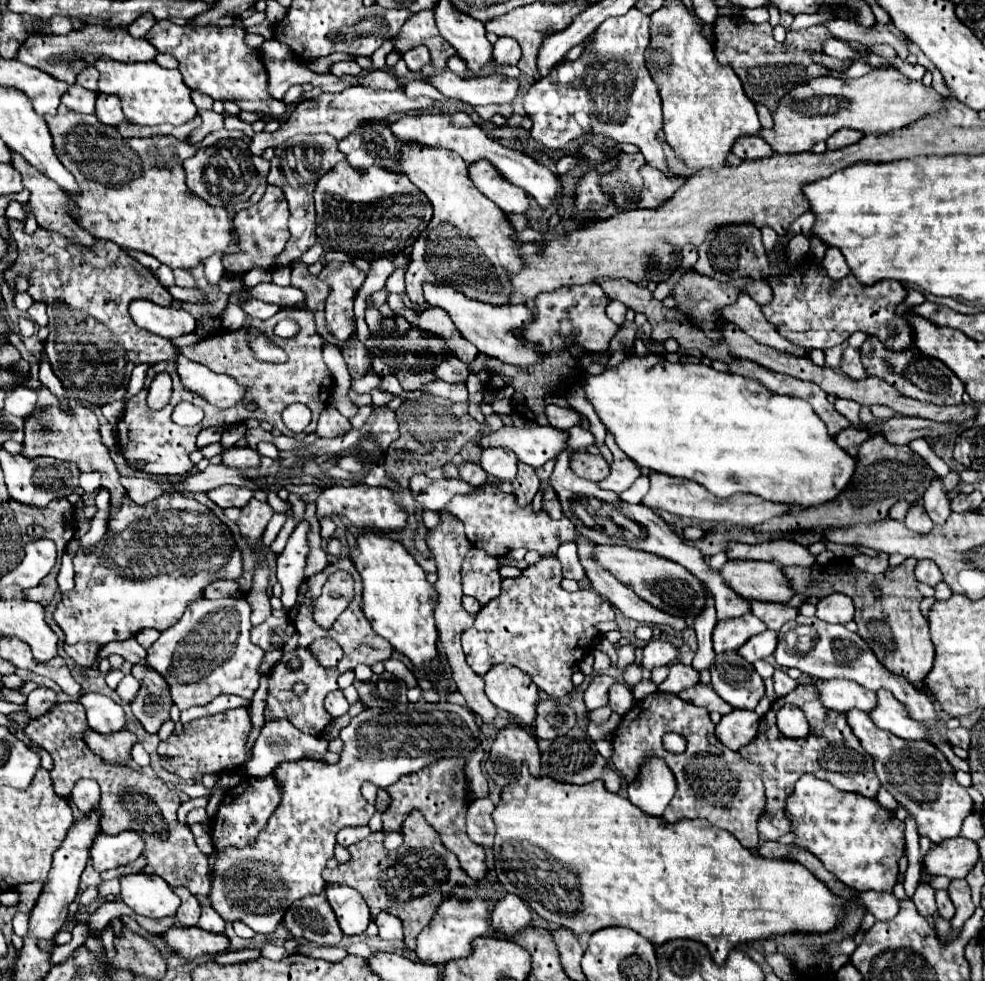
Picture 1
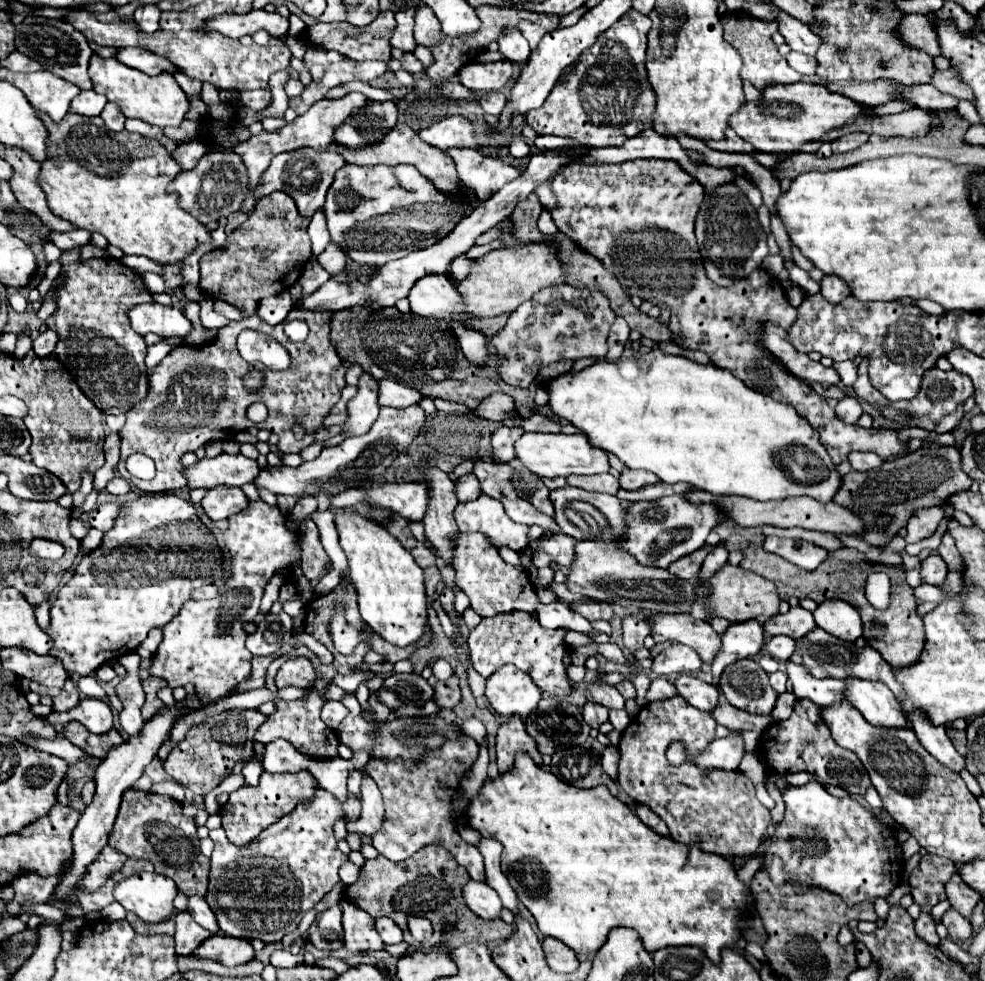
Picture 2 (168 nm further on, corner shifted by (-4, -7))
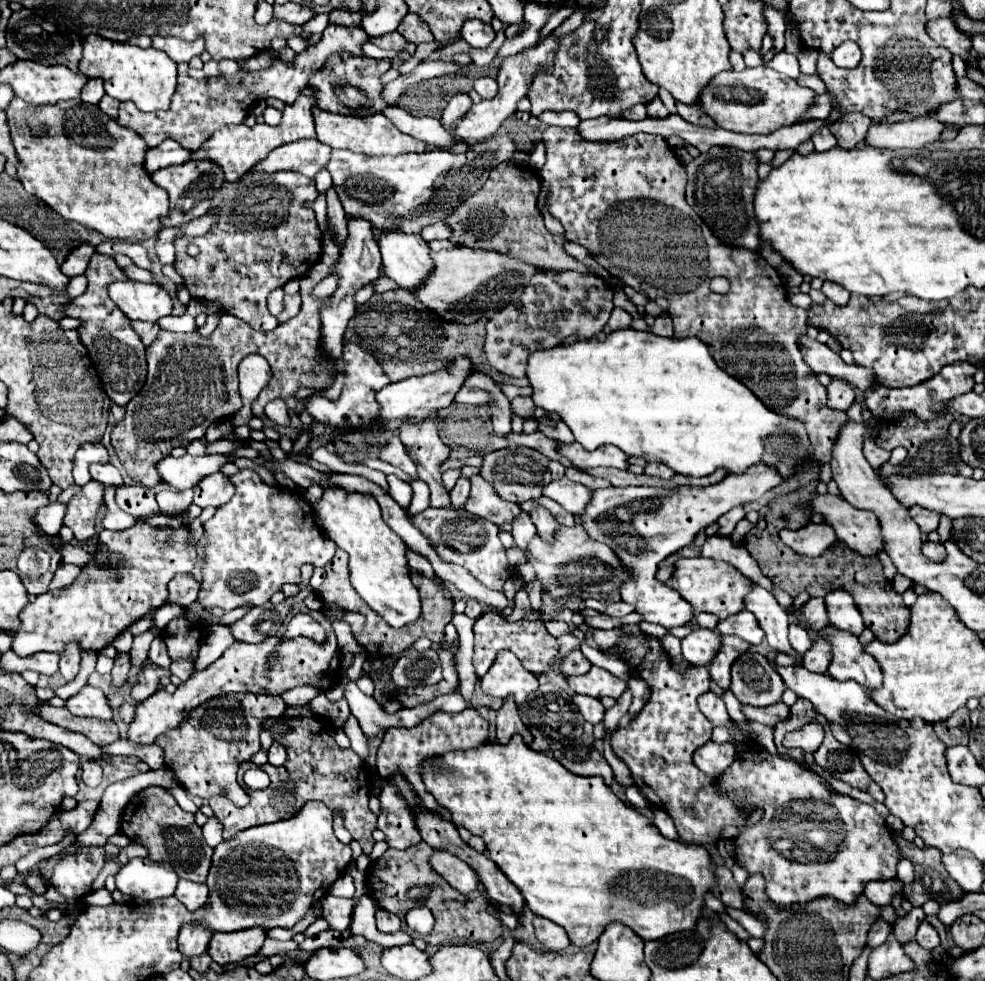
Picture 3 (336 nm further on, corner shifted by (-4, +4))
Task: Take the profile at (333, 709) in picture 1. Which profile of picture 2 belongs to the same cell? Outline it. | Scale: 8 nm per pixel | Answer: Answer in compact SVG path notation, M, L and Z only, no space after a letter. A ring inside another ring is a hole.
M326 702L324 704L324 708L322 708L322 720L326 722L326 726L328 728L332 728L332 730L336 730L338 726L340 726L340 722L346 718L346 714L348 714L348 710L340 704L340 702Z

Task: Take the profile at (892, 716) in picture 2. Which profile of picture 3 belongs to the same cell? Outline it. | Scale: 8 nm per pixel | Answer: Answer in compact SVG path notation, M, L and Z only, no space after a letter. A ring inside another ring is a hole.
M830 627L822 629L820 633L830 637L834 649L834 657L828 667L830 677L838 681L852 679L862 687L866 687L868 691L882 687L882 669L874 661L874 657L862 649L856 635L840 633L838 629L830 629Z

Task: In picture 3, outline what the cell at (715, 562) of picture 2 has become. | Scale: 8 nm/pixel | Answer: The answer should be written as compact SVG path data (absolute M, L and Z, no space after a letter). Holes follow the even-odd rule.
M742 507L730 509L726 515L722 515L722 517L718 519L718 533L716 533L716 535L720 535L720 537L730 537L732 531L734 531L734 527L736 527L736 523L738 523L740 519L744 519L744 509L742 509Z

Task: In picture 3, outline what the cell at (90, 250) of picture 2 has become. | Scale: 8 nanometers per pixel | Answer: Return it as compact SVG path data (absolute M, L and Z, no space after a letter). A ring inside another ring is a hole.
M80 243L76 249L72 249L68 255L66 255L66 261L60 265L62 273L66 277L76 277L76 275L82 275L88 267L88 261L90 257L94 255L94 247L90 243Z

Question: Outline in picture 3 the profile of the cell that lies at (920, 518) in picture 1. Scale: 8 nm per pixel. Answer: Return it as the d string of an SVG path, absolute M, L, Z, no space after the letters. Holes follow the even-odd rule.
M920 505L910 507L910 517L918 523L920 531L924 531L924 533L934 531L938 527L938 519L940 519L938 513L934 513L934 511L926 509L926 507L920 507Z

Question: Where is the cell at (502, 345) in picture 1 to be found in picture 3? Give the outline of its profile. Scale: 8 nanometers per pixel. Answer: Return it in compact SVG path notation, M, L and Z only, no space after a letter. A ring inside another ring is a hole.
M402 231L382 233L378 245L382 247L382 265L398 287L414 291L426 283L434 271L430 247L420 235L406 235Z

